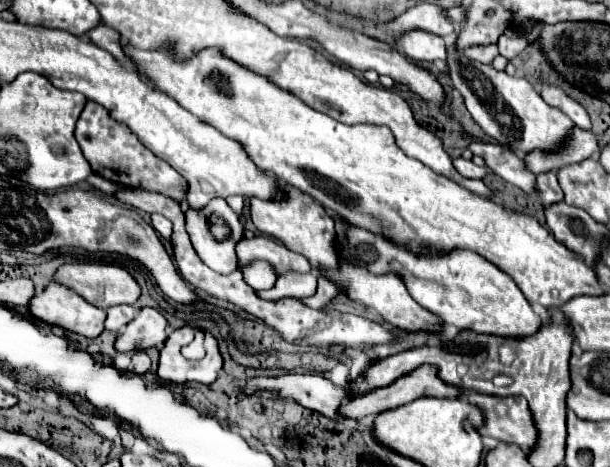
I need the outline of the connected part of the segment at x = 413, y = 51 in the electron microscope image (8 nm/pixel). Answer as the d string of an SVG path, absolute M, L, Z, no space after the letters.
M405 31L403 35L397 35L397 45L413 61L435 61L447 57L445 39L431 35L429 31Z

